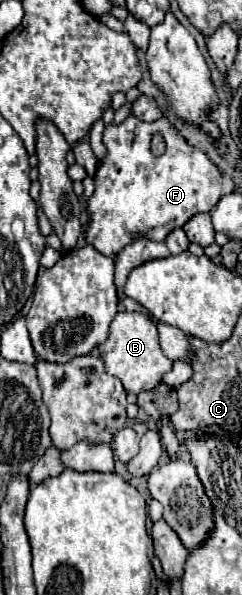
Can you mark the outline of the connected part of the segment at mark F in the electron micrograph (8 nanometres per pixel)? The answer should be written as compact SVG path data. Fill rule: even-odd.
M133 114L121 124L111 122L103 132L103 144L107 152L95 172L95 192L87 200L91 222L85 232L87 242L101 254L117 256L131 242L131 236L147 236L163 242L173 228L217 206L221 198L221 170L201 148L189 144L165 116L151 124L141 122ZM155 132L165 138L167 148L163 156L155 156L149 150Z

